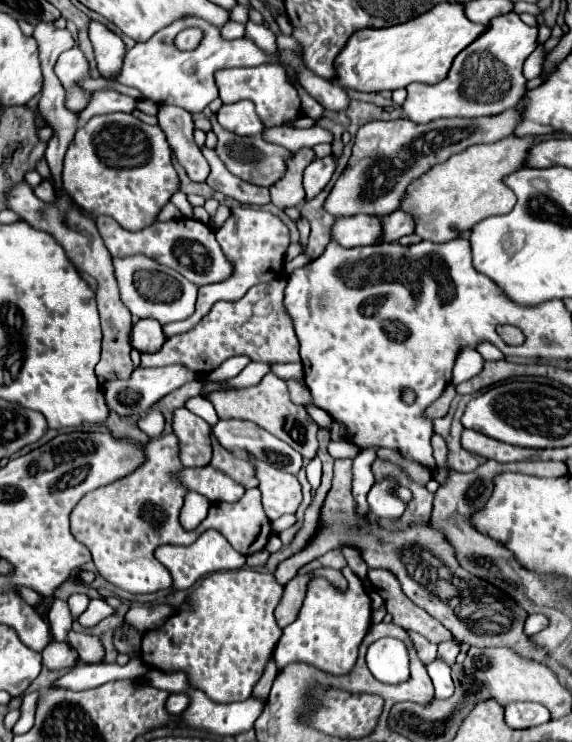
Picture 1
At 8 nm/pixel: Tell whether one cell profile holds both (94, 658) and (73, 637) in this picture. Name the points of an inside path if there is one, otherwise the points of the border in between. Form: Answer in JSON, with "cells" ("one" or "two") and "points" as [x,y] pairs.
{"cells":"one","points":[[86,641]]}

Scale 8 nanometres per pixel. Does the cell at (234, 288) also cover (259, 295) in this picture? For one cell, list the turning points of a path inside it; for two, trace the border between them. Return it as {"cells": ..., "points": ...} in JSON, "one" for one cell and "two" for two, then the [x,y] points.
{"cells":"two","points":[[171,336],[192,330],[208,314],[214,304],[221,301],[238,301],[242,296],[246,295],[246,292],[250,291],[250,288],[286,276]]}

